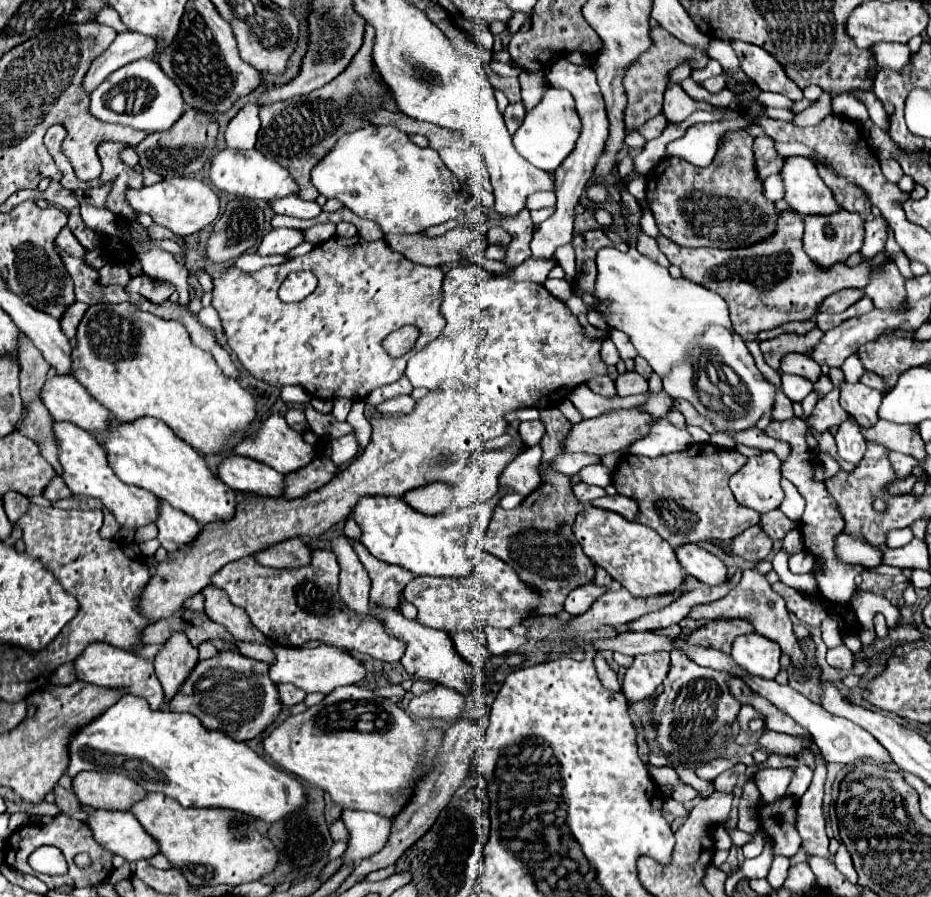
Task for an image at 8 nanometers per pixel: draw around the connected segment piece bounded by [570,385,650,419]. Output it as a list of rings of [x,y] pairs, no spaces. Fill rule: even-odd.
[[[580,385],[570,395],[570,399],[572,399],[574,407],[580,411],[582,419],[586,419],[586,417],[596,417],[596,415],[602,415],[606,411],[614,411],[614,409],[628,409],[628,407],[642,405],[647,402],[649,396],[650,393],[646,392],[636,395],[636,397],[620,397],[618,395],[618,399],[604,399],[604,397],[592,393],[590,387]]]

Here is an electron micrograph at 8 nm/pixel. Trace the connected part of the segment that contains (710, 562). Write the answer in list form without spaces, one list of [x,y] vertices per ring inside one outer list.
[[[698,543],[680,545],[676,549],[676,557],[678,557],[680,565],[684,567],[684,571],[688,575],[696,575],[696,579],[700,579],[702,583],[718,585],[726,579],[724,563],[716,555],[710,555]]]

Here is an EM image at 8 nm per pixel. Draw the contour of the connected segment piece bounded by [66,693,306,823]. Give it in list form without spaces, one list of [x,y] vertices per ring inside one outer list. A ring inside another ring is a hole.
[[[130,693],[72,733],[68,757],[70,777],[80,771],[120,771],[146,791],[164,793],[184,807],[226,807],[270,823],[300,809],[306,801],[302,785],[292,775],[268,765],[246,743],[208,731],[194,715],[154,711],[148,701]],[[150,769],[158,773],[156,779],[150,777]]]

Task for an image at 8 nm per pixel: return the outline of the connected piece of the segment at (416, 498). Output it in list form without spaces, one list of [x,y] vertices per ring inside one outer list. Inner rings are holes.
[[[432,483],[428,487],[418,487],[416,491],[408,491],[404,501],[420,513],[438,515],[442,513],[452,499],[452,489],[444,483]]]

